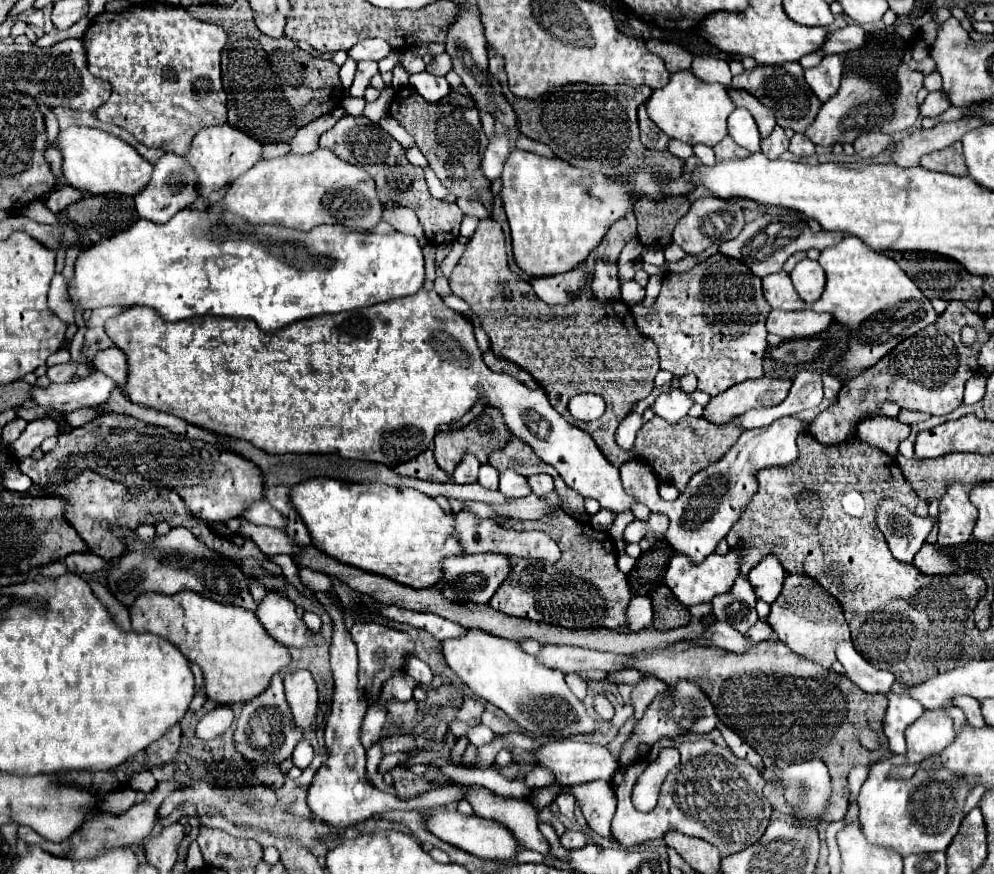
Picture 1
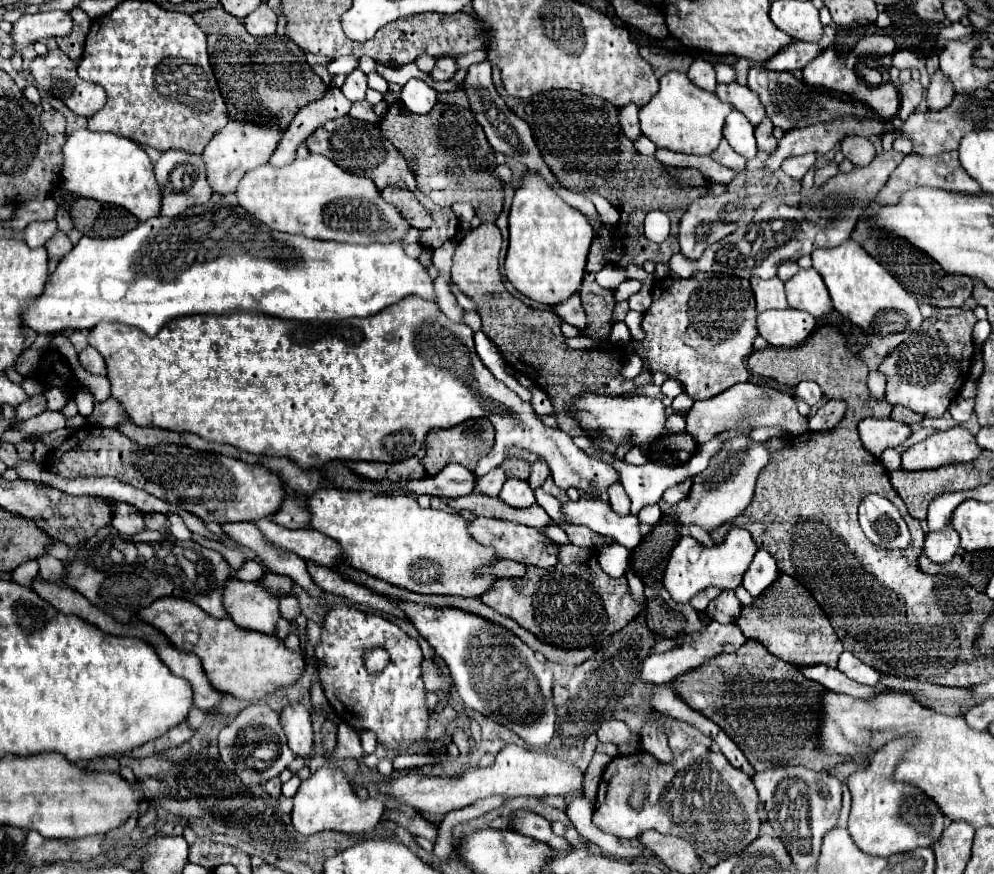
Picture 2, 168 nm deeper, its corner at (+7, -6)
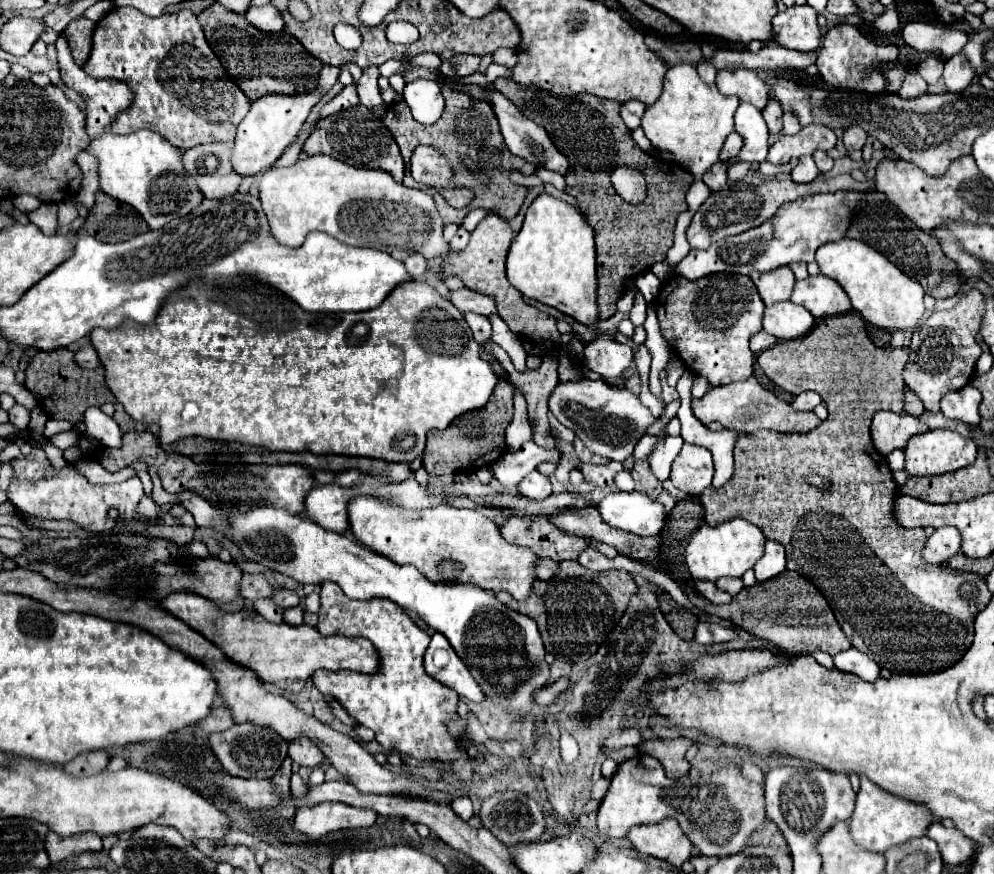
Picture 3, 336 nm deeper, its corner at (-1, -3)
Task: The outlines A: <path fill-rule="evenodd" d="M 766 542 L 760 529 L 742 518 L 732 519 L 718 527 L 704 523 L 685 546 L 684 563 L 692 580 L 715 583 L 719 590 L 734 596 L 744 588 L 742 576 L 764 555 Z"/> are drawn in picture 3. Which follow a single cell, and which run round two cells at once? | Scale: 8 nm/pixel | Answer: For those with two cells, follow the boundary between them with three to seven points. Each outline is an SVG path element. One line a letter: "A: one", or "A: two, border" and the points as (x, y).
A: two, border (741, 577), (723, 576), (715, 583)

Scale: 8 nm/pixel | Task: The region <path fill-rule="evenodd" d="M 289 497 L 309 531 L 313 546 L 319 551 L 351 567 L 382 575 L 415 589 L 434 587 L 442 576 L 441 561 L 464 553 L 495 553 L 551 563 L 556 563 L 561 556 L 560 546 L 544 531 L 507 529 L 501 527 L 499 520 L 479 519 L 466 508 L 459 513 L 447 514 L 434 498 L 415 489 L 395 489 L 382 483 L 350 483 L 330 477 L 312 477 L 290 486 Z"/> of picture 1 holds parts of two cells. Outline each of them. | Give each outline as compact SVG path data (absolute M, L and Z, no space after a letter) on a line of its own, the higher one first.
M312 477L290 486L290 503L305 524L314 547L341 563L382 575L415 589L434 587L440 581L441 561L464 554L454 531L454 514L447 514L421 491L395 489L382 483L350 483L330 477Z
M466 508L454 513L454 531L459 546L464 553L495 553L514 558L528 558L556 563L560 559L560 546L547 533L541 530L515 531L501 527L499 520L479 519Z

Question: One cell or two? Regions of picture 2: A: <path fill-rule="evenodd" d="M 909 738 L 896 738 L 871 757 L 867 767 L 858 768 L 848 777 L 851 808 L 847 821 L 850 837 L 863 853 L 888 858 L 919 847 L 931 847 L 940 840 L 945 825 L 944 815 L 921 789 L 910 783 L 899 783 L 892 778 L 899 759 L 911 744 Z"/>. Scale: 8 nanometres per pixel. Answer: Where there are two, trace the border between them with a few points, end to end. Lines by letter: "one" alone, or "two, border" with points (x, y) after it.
A: one

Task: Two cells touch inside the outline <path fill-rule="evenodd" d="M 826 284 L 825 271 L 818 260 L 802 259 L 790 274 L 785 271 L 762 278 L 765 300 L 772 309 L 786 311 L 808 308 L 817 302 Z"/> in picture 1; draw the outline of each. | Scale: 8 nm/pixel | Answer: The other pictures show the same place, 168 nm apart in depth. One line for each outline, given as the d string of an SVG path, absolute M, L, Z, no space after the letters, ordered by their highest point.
M802 259L791 271L790 277L799 298L803 299L808 307L821 298L826 276L818 260Z
M785 271L763 277L762 290L765 300L769 302L772 309L795 311L808 308L807 303L804 303L795 291L790 274Z

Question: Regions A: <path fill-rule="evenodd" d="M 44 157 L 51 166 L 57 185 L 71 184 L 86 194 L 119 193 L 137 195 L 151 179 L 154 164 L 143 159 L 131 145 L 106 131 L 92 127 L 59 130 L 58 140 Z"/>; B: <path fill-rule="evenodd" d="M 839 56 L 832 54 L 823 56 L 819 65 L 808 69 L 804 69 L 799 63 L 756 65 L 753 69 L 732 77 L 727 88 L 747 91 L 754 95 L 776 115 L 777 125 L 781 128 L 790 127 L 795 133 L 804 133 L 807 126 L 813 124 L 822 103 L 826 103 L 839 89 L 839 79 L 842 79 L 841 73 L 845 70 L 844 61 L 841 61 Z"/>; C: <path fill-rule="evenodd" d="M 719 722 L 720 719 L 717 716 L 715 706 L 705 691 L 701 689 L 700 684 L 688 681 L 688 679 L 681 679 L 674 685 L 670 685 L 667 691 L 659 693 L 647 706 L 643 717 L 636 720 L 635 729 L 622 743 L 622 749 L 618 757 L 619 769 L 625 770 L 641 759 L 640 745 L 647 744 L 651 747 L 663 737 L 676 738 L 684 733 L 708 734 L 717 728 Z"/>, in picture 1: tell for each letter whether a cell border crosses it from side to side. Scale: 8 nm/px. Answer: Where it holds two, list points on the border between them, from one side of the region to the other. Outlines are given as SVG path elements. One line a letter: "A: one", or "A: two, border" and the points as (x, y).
A: two, border (57, 141), (57, 148), (61, 156), (61, 171), (65, 182)
B: two, border (804, 69), (804, 80), (821, 103)
C: one

